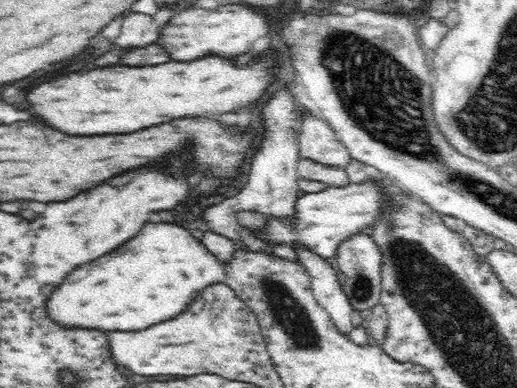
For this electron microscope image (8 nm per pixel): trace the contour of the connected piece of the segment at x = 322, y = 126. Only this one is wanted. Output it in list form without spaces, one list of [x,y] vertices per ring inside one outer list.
[[[320,115],[304,116],[297,126],[298,149],[301,157],[328,167],[345,169],[353,157],[340,143],[328,122],[320,121]]]

